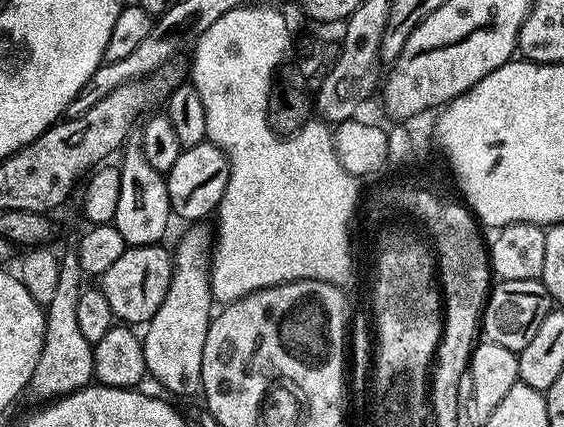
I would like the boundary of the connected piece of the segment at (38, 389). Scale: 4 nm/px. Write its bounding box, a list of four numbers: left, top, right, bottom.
[28,251,94,402]

